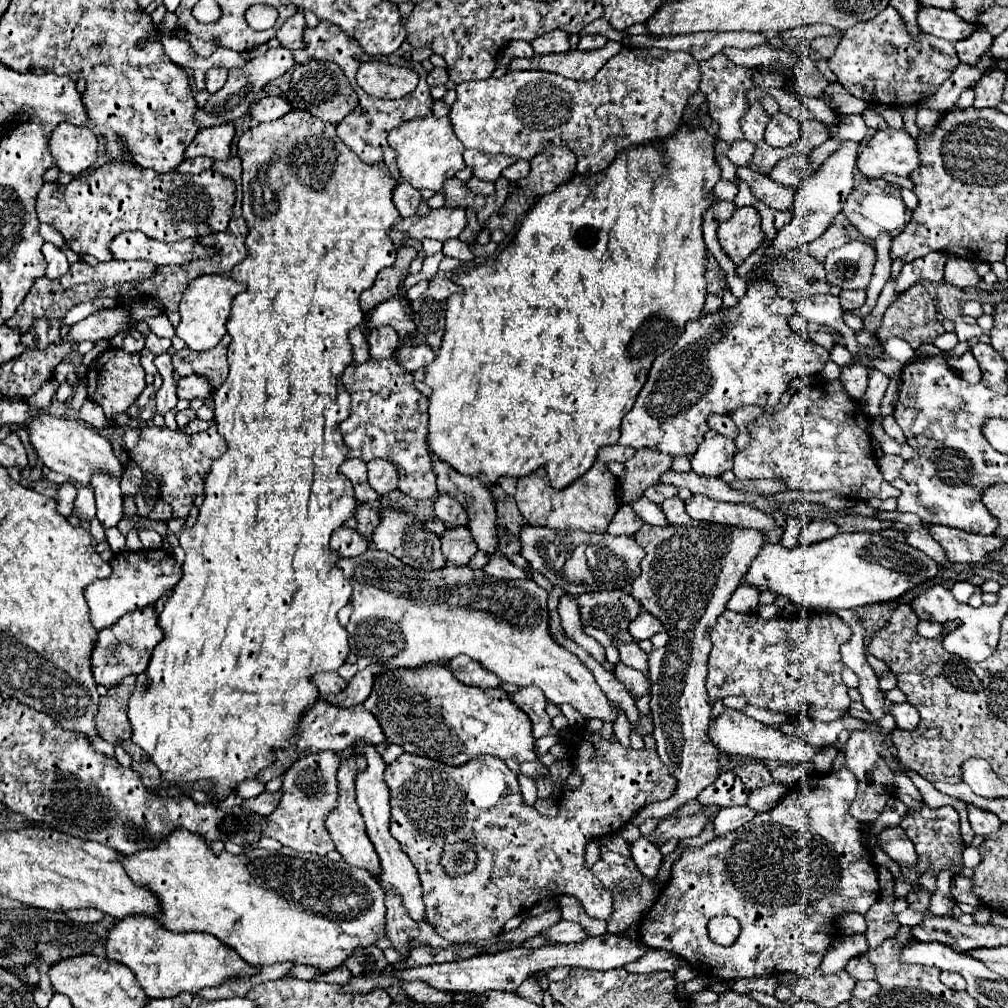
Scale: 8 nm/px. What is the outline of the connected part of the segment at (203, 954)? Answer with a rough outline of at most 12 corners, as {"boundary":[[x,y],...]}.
{"boundary":[[149,916],[107,932],[149,998],[219,986],[257,968],[205,932]]}

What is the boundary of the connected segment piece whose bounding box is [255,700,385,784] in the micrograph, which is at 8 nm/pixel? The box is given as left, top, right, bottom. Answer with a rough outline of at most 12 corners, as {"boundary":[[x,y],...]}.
{"boundary":[[319,700],[299,720],[299,742],[273,752],[255,780],[279,778],[299,756],[385,740],[361,704]]}

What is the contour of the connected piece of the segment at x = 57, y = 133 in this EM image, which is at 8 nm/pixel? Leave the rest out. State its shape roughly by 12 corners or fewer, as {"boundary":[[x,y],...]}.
{"boundary":[[61,122],[49,152],[61,172],[79,176],[97,160],[97,136]]}

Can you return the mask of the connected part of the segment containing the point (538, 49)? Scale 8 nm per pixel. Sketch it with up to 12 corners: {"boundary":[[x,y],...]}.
{"boundary":[[553,30],[531,42],[535,54],[567,52],[569,38]]}

